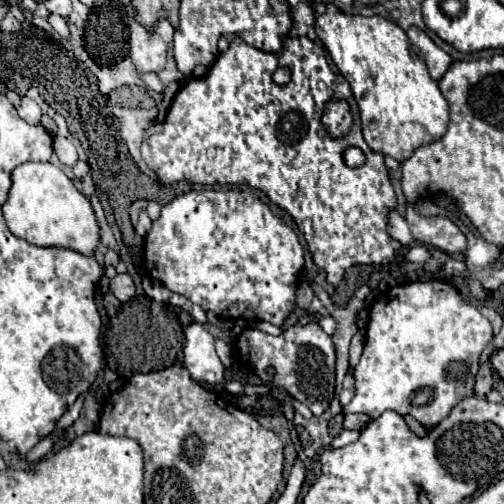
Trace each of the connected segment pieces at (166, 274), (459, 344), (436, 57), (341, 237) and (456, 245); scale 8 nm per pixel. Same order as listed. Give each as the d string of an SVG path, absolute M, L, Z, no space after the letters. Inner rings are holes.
M192 190L174 198L162 208L160 218L152 222L144 254L146 268L154 280L204 310L212 310L220 318L258 318L276 326L282 326L294 310L298 272L304 268L304 250L296 232L250 190Z
M422 280L396 285L381 294L370 310L366 344L354 370L356 394L342 412L366 412L378 418L384 410L412 414L426 428L444 420L450 410L464 398L474 396L474 378L478 372L480 352L492 340L492 326L474 304L464 300L454 284L444 280Z
M416 26L408 28L406 34L408 34L408 38L410 38L412 50L426 62L426 66L428 66L428 70L430 70L430 76L432 76L434 80L440 80L440 78L444 76L444 72L450 68L452 58L450 58L444 50L440 50L440 48L428 38L426 32L418 30Z
M234 38L230 48L216 58L204 78L194 78L179 89L172 100L172 108L166 114L166 120L162 122L162 130L146 138L140 150L144 162L164 186L182 180L206 186L246 182L248 186L262 190L274 204L284 208L294 218L306 236L314 262L326 270L326 278L332 286L340 284L344 272L352 264L398 262L398 250L402 246L386 234L386 210L394 208L397 200L388 178L388 168L384 166L384 156L372 152L362 138L358 104L350 84L332 72L324 50L308 38L286 38L284 50L280 54L262 52L246 44L242 38ZM276 68L290 70L288 84L280 86L272 80ZM332 96L344 98L352 108L354 126L344 138L330 138L320 124L326 98ZM348 146L358 146L364 152L364 166L348 168L344 164L342 154Z
M406 206L406 222L410 224L414 240L422 244L428 244L452 254L466 250L464 234L448 218L442 218L442 216L426 218L426 216L420 216L412 206Z

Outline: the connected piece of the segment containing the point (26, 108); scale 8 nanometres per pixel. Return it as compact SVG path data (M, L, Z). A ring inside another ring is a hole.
M24 98L22 100L22 104L20 104L20 108L18 108L18 114L28 122L28 124L40 124L40 108L38 108L38 104L34 102L34 100L30 100L30 98Z

